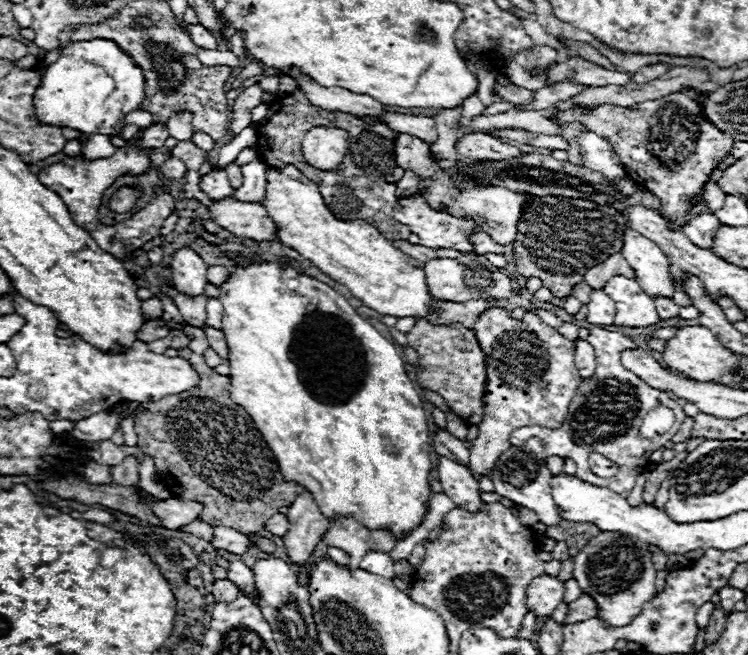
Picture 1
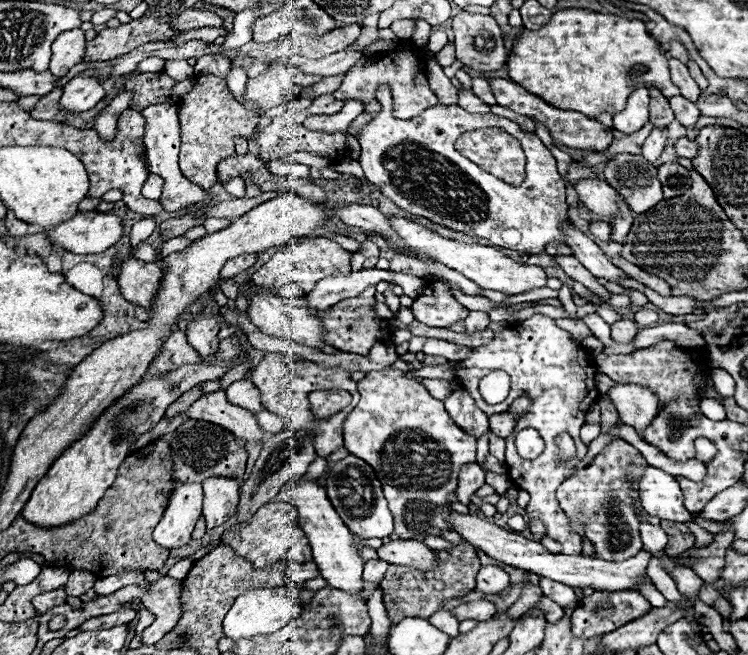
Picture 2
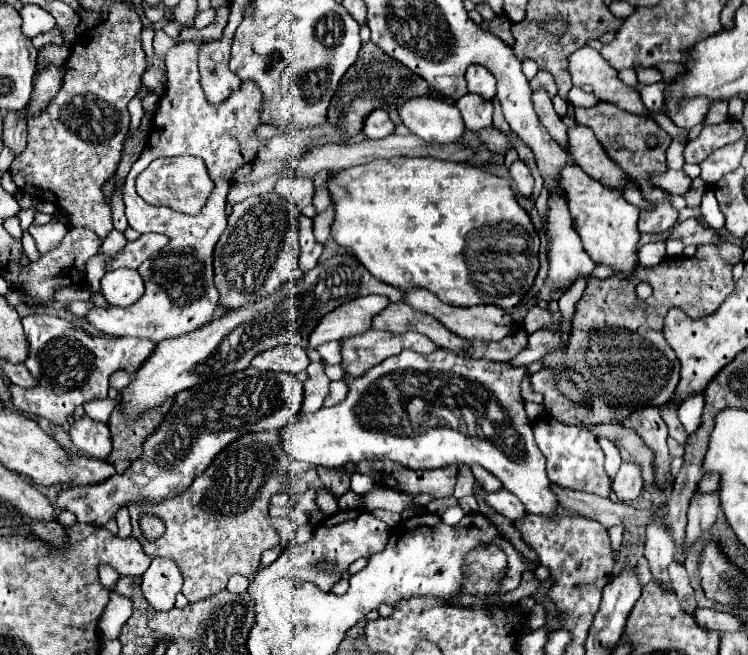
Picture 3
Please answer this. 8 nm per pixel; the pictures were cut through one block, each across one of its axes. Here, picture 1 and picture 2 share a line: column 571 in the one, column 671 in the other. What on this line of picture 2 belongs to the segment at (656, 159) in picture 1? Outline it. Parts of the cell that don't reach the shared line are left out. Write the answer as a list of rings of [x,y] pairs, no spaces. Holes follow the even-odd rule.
[[[650,87],[648,90],[651,98],[649,104],[649,121],[654,126],[668,126],[675,119],[671,107],[668,106],[668,100],[660,94],[658,88]]]

